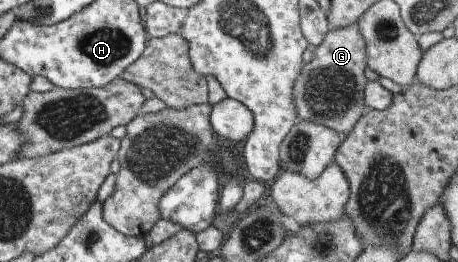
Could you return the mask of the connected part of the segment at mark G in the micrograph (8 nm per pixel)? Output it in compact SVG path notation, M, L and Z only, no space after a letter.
M355 23L327 31L294 80L291 97L296 122L314 122L334 130L341 138L346 137L365 106L363 88L368 80L364 76L364 66L365 41Z

